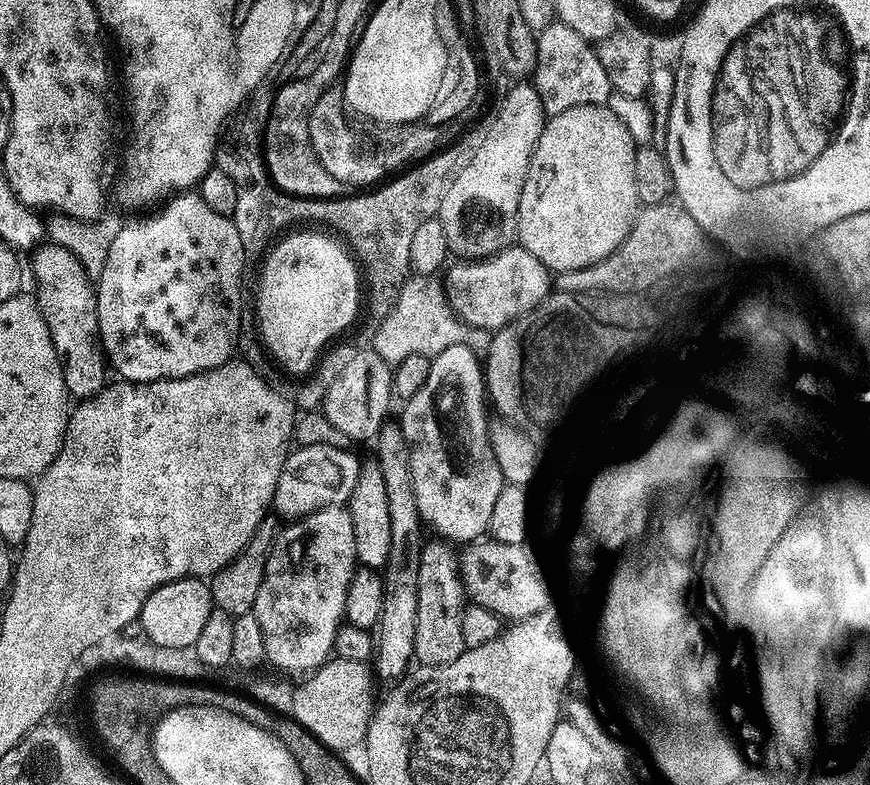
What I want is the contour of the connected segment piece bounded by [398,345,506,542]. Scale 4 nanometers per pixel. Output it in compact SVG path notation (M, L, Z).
M463 345L452 346L431 359L428 382L423 384L418 393L403 403L404 410L398 423L400 429L403 430L409 482L412 484L419 523L424 528L425 526L433 528L444 540L476 542L489 531L488 523L494 508L494 498L498 498L506 481L456 480L456 474L460 468L452 463L453 453L446 446L440 445L438 432L442 427L442 422L438 420L434 408L434 384L444 382L450 377L453 379L459 373L457 372L459 366L464 366L463 371L476 380L483 377L481 363L470 358L466 349L467 347Z

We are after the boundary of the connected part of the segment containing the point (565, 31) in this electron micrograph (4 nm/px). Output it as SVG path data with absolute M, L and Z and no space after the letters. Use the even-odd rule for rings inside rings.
M554 22L546 26L536 36L536 66L534 69L534 87L545 117L562 114L574 106L587 104L607 105L608 98L614 92L602 62L598 62L593 45L580 36L573 28Z

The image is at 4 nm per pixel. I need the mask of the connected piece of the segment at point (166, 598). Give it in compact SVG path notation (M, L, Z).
M184 576L181 580L158 586L149 594L138 617L139 631L158 646L188 650L198 642L198 633L206 618L210 618L213 607L211 587L203 579Z

